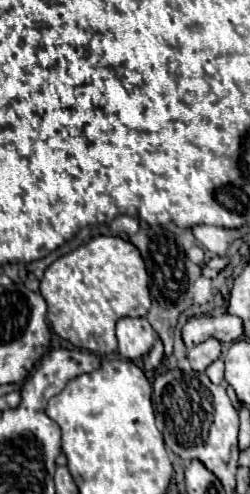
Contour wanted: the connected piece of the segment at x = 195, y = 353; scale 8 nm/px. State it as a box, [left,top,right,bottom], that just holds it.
[188,338,220,372]

